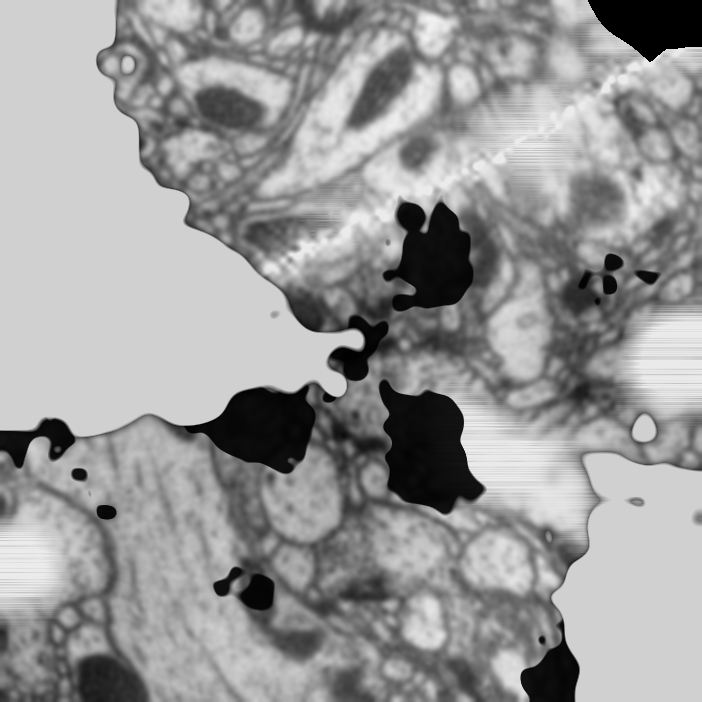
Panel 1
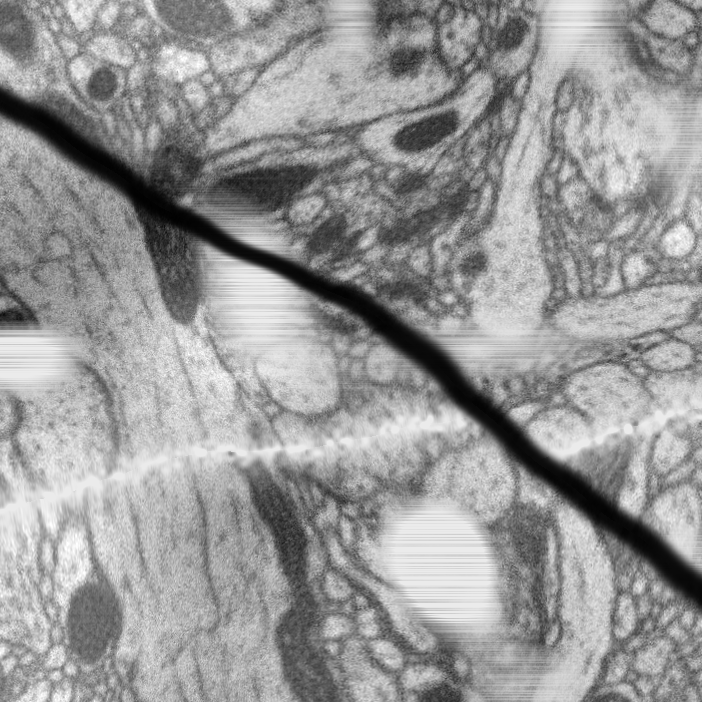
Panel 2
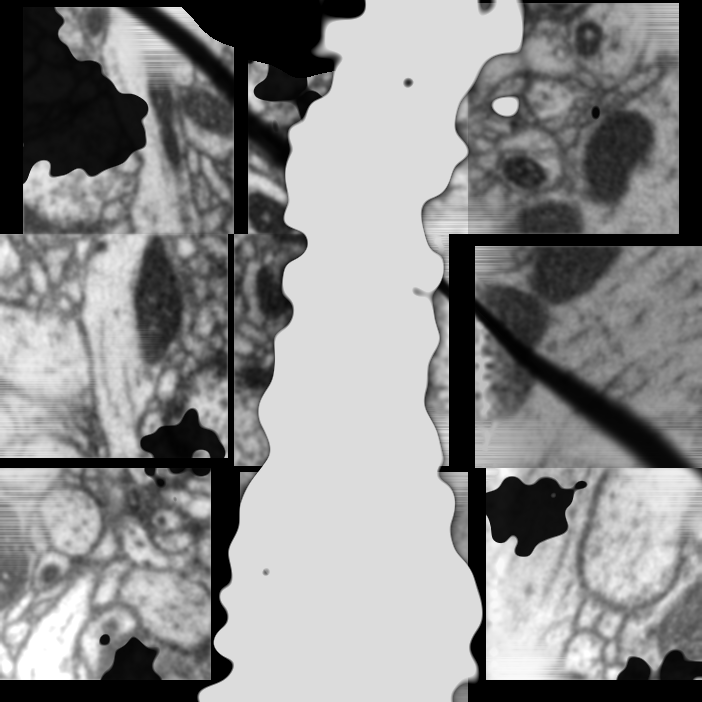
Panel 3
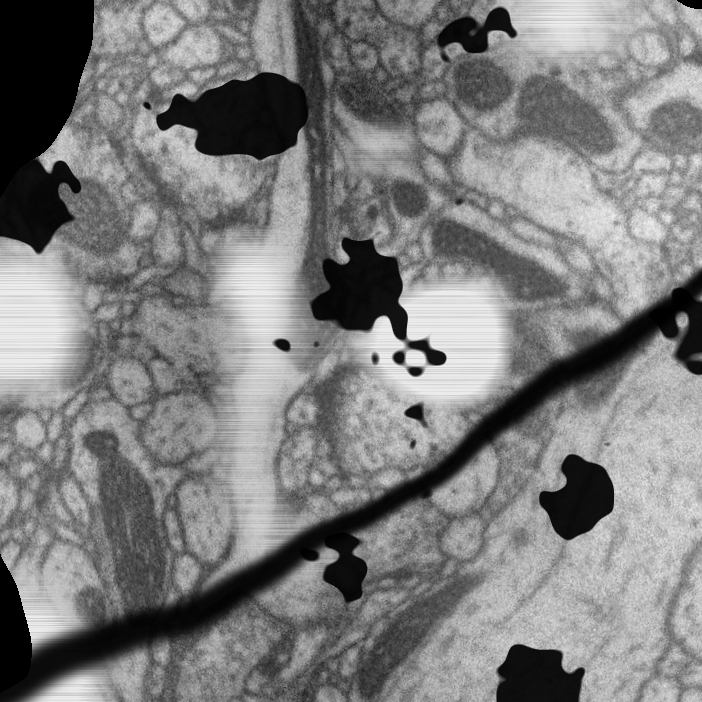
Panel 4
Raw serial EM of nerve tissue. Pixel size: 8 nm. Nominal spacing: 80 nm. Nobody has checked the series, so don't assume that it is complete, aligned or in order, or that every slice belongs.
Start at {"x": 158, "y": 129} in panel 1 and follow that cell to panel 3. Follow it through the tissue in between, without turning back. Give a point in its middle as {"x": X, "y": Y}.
{"x": 536, "y": 139}

